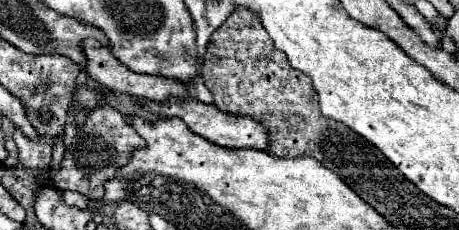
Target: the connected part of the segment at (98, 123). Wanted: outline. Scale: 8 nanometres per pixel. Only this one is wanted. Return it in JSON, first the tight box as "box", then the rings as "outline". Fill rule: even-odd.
{"box":[36,106,146,200],"outline":[[[106,106],[106,108],[92,112],[82,122],[82,126],[78,128],[78,132],[74,136],[74,148],[72,146],[66,148],[60,168],[56,172],[42,172],[36,178],[42,186],[74,190],[74,192],[88,196],[88,200],[96,200],[96,198],[104,196],[104,182],[116,178],[118,168],[126,166],[130,162],[132,152],[138,148],[144,148],[144,146],[146,146],[144,140],[126,122],[126,118],[118,110]]]}

